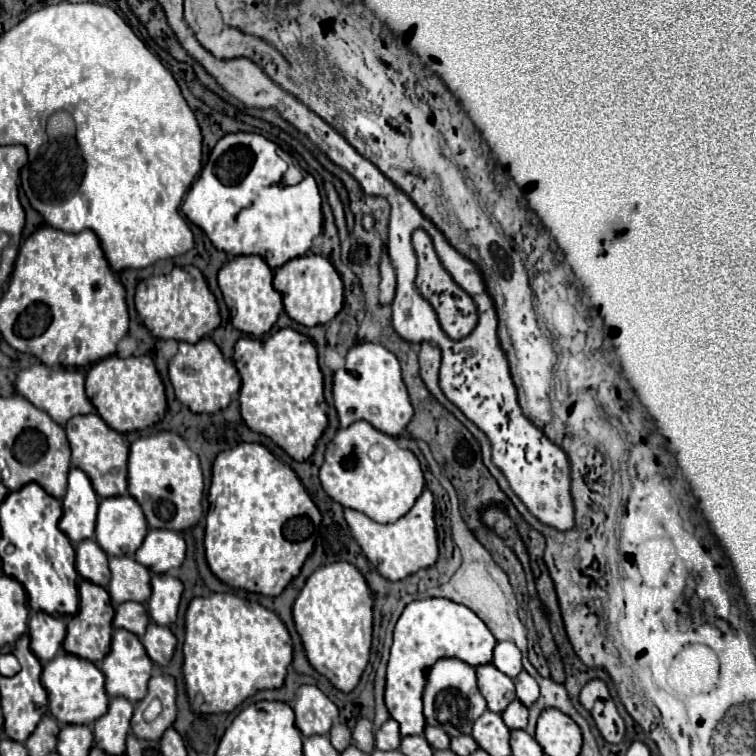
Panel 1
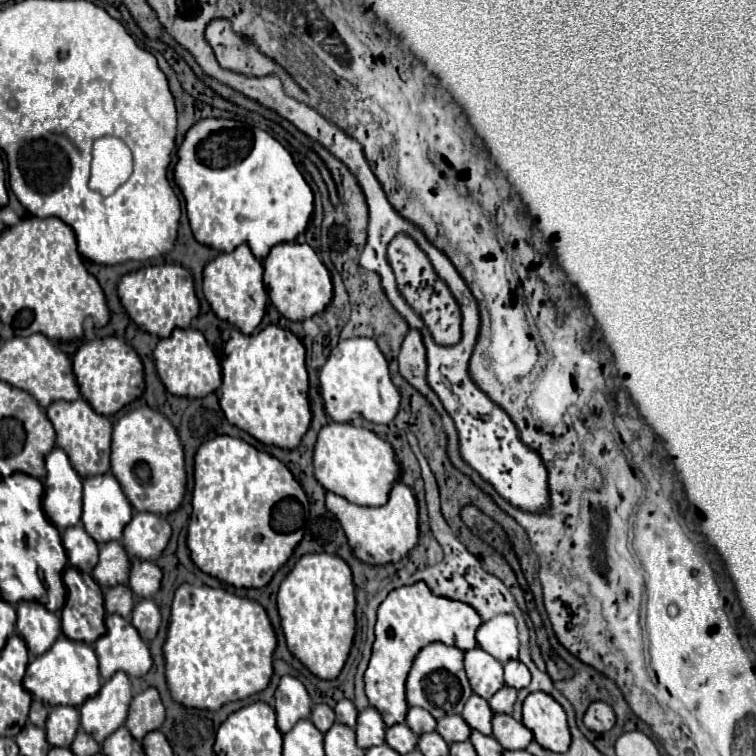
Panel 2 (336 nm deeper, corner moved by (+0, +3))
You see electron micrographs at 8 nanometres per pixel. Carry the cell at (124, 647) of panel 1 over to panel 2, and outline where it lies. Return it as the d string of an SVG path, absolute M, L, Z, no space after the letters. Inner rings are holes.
M116 614L106 616L106 634L96 640L96 656L104 680L118 670L134 678L144 676L152 666L148 644L132 628L128 618Z

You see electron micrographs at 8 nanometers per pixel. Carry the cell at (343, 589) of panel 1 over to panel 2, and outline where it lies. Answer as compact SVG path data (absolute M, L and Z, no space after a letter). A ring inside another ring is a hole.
M306 554L278 590L278 614L288 650L318 678L336 678L348 658L356 626L354 582L348 564L332 554Z

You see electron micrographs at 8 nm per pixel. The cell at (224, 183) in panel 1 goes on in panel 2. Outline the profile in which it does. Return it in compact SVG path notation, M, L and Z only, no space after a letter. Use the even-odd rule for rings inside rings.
M204 118L198 120L186 134L178 148L178 162L174 166L174 182L186 200L186 212L194 238L200 244L220 252L232 252L240 244L248 244L252 254L262 260L270 248L280 242L294 242L310 222L314 210L314 196L290 152L268 132L248 128L236 120Z

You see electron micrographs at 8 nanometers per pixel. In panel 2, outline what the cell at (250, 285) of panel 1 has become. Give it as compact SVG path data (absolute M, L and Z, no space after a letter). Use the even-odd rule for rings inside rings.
M246 244L238 246L228 254L220 254L204 268L204 296L210 302L214 314L240 328L242 334L252 334L262 322L264 308L268 302L266 288L262 282L262 262L258 262Z

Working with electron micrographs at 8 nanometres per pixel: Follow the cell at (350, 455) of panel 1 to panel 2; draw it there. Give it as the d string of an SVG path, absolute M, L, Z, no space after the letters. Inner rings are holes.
M330 422L318 432L314 448L314 476L328 492L344 496L348 502L360 506L380 506L388 500L388 488L396 484L400 466L392 446L374 432L354 424Z

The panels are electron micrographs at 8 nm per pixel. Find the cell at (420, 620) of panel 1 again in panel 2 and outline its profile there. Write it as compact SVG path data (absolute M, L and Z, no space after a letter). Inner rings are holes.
M414 582L410 586L392 590L378 606L376 618L376 640L368 668L364 672L364 690L370 704L382 714L384 724L394 726L404 722L404 716L408 712L404 684L416 654L430 642L444 642L464 652L472 650L476 646L474 634L480 628L482 618L474 608L468 608L468 604L456 604L456 600L434 596L424 582Z

